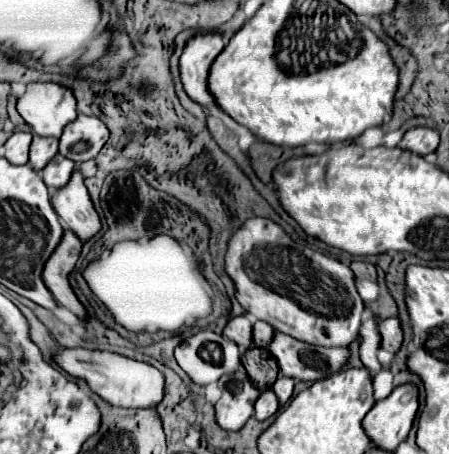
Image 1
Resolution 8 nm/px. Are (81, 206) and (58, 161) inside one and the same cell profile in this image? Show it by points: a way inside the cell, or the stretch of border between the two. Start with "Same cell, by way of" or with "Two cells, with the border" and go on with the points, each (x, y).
Two cells, with the border (51, 191), (62, 188), (65, 184), (67, 184), (67, 182), (71, 179), (71, 174), (77, 168)

